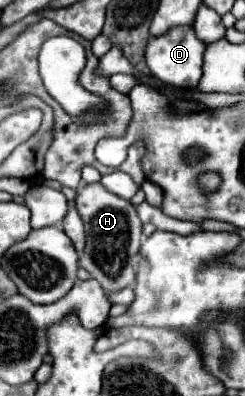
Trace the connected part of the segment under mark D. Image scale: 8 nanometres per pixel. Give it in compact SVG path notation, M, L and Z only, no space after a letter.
M174 26L160 36L148 38L146 64L150 68L150 74L156 80L160 80L168 86L194 90L202 78L202 52L204 52L204 48L206 48L206 44L202 44L202 40L198 40L192 26Z

